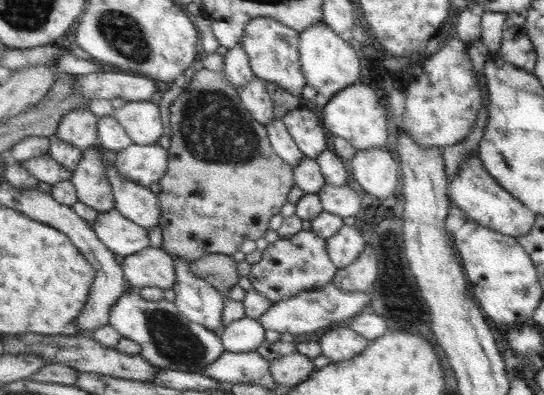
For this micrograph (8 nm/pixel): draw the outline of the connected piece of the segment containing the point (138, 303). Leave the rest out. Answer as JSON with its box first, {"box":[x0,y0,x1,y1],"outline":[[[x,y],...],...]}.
{"box":[110,289,226,375],"outline":[[[136,289],[124,293],[110,309],[110,325],[120,331],[122,337],[144,345],[144,351],[140,355],[150,363],[162,367],[164,371],[182,371],[196,375],[226,351],[224,339],[218,331],[212,331],[206,325],[184,317],[174,301],[148,301]]]}

